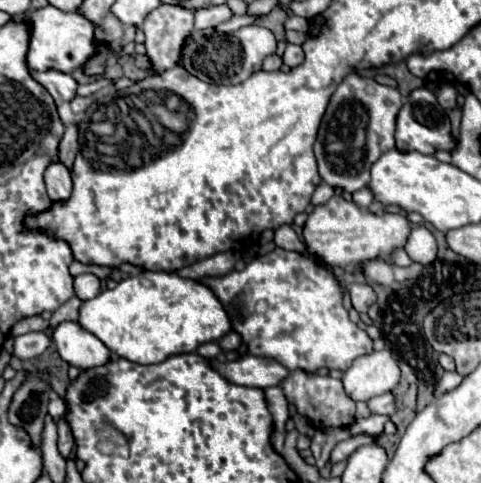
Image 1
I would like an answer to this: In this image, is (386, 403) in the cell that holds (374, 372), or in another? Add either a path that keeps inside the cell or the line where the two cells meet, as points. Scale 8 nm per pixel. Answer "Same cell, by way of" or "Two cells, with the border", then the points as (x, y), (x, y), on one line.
Two cells, with the border (367, 401), (371, 400), (371, 398), (374, 398), (375, 396), (380, 396), (381, 394), (392, 392)

